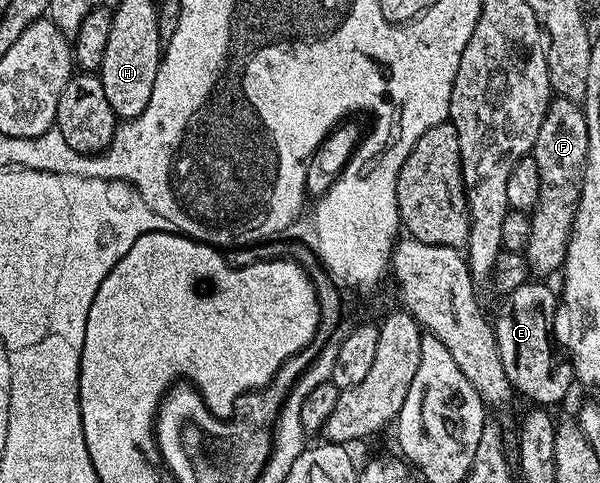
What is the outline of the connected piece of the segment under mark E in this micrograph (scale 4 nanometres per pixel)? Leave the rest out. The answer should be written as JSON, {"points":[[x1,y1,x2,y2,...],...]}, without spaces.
{"points":[[529,282,527,284,523,284,522,286,518,286,512,292,507,293,506,299,508,300,505,302,504,305,500,308,500,313,497,316,494,316,494,327,496,329,496,341,498,342,498,354,502,354,502,366,506,369,506,378,509,382,512,383,513,389,517,393,520,392,522,395,525,396,526,399,532,400,528,401,531,402,533,405,536,406,553,406,552,404,556,404,559,400,564,400,568,396,568,391,571,390,572,384,574,385,574,373,572,370,571,363,564,362,564,364,560,364,560,360,556,357,556,352,552,349,552,319,556,316,556,308,558,312,558,296,551,292,550,289,547,288,547,283,544,282]]}

